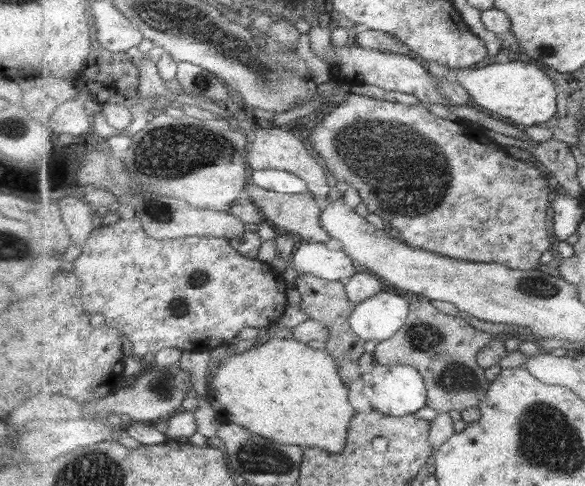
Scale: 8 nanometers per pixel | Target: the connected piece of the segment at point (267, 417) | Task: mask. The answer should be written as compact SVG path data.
M270 338L263 345L230 355L230 345L216 348L210 352L210 362L216 362L218 369L209 372L212 378L208 388L209 399L214 399L218 407L227 415L230 423L246 426L248 430L272 438L280 444L294 444L306 448L316 447L329 453L340 454L347 445L348 426L355 418L354 408L348 400L348 388L340 380L339 366L325 349L314 350L308 344L290 338Z

